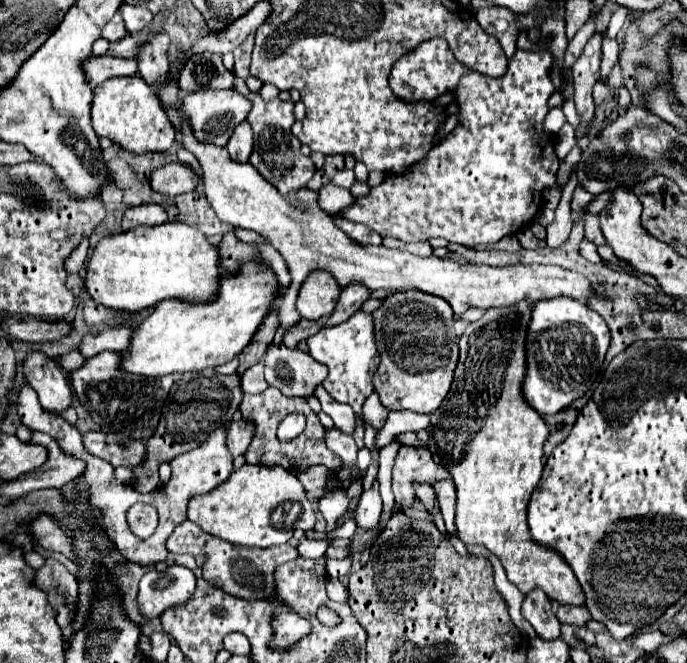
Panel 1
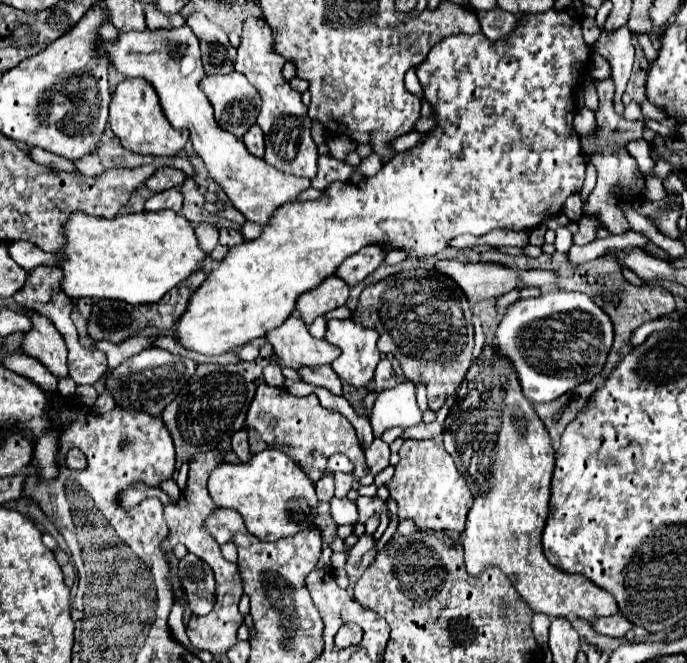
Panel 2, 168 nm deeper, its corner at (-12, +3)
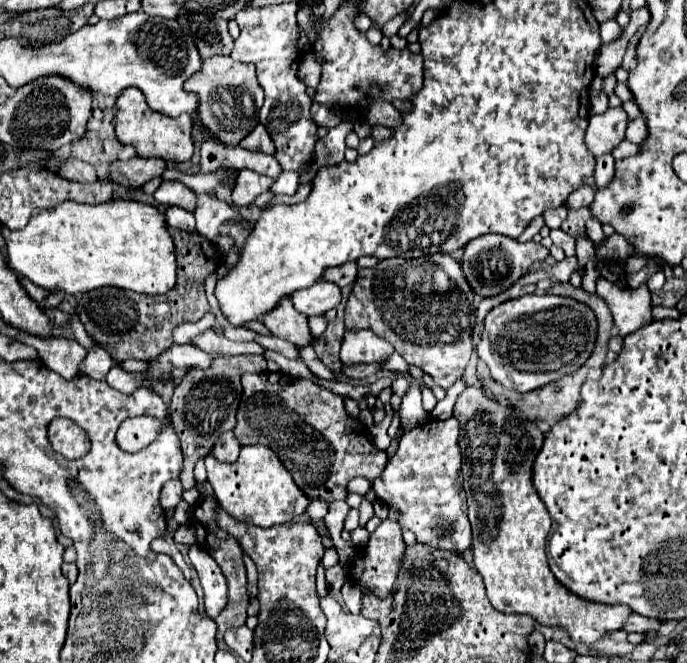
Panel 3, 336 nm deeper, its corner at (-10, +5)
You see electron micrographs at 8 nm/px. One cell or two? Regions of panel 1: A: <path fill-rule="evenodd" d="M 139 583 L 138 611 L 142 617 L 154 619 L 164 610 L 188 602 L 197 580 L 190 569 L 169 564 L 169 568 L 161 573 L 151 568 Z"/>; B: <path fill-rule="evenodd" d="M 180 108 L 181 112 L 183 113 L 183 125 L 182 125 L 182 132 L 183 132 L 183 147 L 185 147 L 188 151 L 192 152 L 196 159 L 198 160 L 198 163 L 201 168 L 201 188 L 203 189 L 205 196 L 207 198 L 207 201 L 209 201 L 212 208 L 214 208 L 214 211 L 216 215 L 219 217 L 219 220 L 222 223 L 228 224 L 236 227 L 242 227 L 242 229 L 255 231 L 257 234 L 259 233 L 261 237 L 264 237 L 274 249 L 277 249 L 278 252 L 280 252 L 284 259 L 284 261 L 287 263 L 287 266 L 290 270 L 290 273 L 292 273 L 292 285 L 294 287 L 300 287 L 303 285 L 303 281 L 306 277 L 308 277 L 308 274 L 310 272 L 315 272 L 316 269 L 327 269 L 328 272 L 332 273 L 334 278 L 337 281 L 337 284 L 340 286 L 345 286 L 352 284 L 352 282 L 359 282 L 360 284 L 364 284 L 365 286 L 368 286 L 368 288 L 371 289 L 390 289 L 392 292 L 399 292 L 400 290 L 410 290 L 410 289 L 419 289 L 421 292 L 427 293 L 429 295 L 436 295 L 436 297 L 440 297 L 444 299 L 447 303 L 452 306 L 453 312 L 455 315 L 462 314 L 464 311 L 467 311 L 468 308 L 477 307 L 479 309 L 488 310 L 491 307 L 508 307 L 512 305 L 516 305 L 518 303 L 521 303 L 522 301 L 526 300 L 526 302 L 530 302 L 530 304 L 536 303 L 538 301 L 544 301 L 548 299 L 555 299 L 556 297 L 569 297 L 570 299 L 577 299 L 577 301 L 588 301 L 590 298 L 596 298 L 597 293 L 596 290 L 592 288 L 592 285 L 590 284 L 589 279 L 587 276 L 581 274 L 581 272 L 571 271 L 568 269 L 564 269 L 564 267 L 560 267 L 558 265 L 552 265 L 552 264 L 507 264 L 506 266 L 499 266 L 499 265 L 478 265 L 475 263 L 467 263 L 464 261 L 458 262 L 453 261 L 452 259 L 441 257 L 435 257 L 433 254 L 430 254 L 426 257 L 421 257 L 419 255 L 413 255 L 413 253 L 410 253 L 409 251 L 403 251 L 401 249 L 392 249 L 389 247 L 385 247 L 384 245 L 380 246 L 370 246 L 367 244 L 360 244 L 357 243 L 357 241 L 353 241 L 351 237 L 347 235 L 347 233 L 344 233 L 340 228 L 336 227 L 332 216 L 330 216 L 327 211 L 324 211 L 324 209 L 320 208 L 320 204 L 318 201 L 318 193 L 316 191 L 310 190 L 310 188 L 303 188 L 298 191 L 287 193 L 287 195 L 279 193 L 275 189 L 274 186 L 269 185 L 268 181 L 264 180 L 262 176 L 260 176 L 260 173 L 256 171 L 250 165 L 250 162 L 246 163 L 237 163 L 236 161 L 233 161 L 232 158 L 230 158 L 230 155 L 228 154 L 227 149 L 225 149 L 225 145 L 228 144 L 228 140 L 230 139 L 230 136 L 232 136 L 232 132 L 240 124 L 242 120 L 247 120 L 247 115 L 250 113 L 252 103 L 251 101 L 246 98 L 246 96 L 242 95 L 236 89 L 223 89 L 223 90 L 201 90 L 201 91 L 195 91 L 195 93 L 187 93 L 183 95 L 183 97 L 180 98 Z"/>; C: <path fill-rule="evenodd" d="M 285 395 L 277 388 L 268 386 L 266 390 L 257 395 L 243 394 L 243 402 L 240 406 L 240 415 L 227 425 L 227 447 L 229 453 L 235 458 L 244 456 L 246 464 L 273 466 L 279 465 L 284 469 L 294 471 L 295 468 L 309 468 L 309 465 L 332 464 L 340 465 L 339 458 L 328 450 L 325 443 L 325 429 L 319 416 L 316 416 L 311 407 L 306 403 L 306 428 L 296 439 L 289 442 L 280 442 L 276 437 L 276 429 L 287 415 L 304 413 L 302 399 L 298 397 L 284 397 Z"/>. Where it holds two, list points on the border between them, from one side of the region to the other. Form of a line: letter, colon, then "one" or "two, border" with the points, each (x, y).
A: one
B: two, border (183, 116), (188, 121), (193, 136), (199, 142), (213, 143), (224, 147)
C: two, border (239, 415), (248, 419), (255, 429), (251, 442), (243, 453), (244, 455)

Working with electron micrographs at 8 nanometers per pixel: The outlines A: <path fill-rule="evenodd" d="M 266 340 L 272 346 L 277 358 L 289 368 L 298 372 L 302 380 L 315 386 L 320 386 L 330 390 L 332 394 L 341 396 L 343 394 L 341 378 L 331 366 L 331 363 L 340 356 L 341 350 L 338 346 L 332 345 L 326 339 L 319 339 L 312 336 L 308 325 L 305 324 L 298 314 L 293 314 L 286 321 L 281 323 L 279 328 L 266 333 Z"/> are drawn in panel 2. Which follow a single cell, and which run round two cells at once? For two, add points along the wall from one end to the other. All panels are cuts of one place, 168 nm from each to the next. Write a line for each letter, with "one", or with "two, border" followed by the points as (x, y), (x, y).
A: two, border (330, 365), (319, 364), (295, 369)

